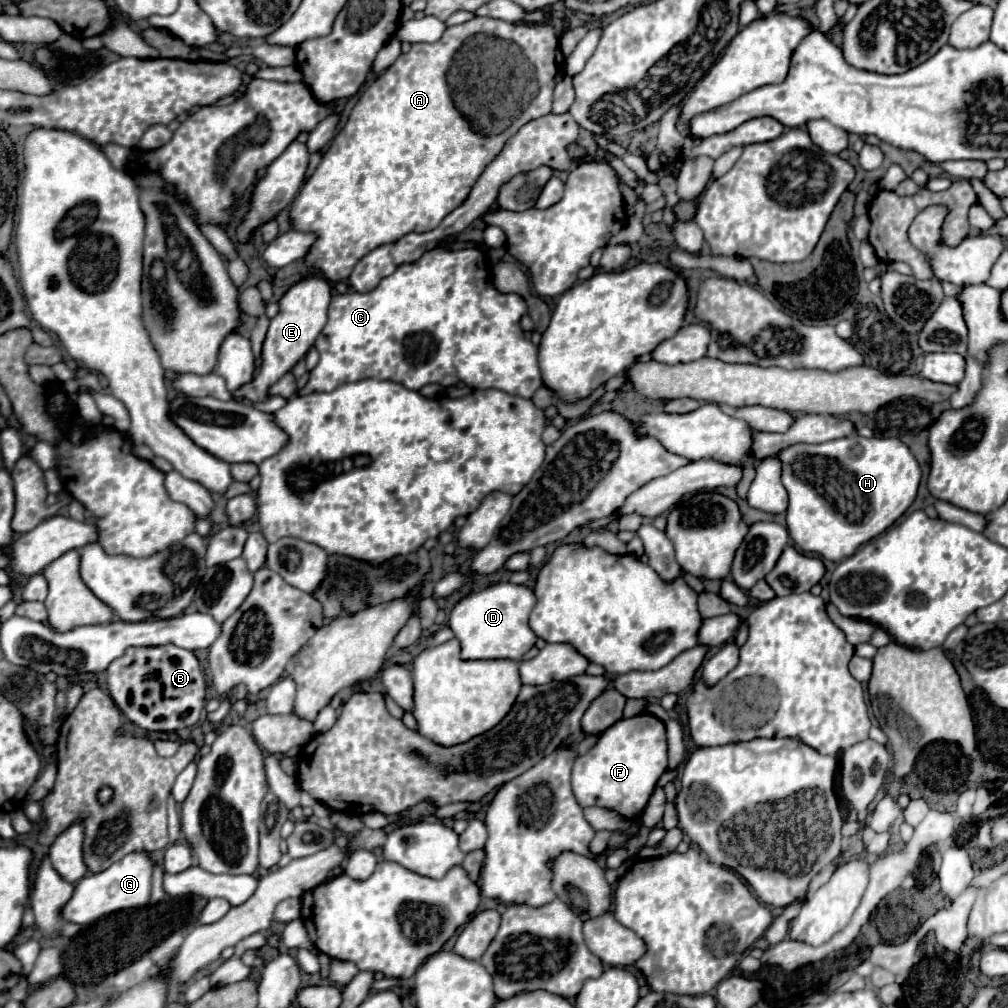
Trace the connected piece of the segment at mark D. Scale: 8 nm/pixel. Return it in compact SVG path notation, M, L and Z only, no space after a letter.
M500 582L462 598L450 612L448 626L462 644L464 660L486 660L486 658L508 658L522 660L522 656L536 644L536 634L528 626L530 612L536 604L536 596L530 588Z

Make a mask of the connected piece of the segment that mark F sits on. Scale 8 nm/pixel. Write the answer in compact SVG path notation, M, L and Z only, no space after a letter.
M652 714L618 720L600 734L600 740L572 768L572 790L582 808L602 806L634 820L642 814L658 778L668 768L668 742L664 722Z

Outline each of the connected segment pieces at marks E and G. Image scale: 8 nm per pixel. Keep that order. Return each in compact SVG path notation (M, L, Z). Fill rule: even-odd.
M314 274L304 276L300 282L288 288L288 292L280 298L280 312L270 320L270 328L262 346L262 370L260 374L248 382L244 388L234 392L234 398L248 398L254 402L268 400L266 390L272 382L276 382L282 374L292 370L292 366L300 360L300 356L314 346L316 336L326 324L326 312L330 306L330 284L324 278L316 278Z
M132 852L122 860L114 862L104 872L84 876L74 886L74 894L60 910L60 916L66 922L90 924L96 918L106 916L110 912L132 908L132 906L144 906L150 900L150 876L152 876L152 860L148 858L148 852Z

